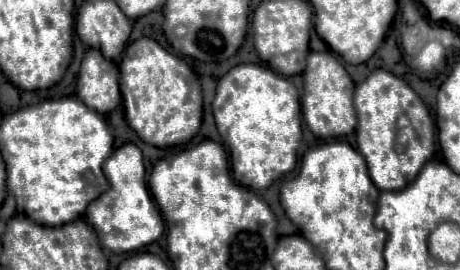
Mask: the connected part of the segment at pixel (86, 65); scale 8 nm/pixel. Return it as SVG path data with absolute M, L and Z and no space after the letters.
M89 49L81 61L77 97L97 113L109 113L121 101L119 67L107 61L101 51Z

